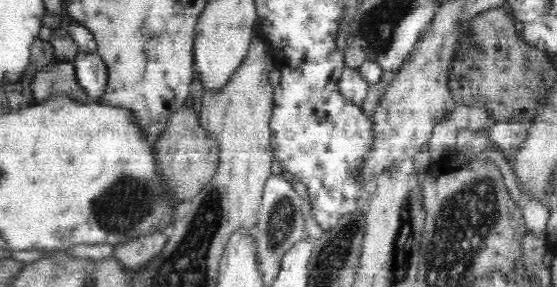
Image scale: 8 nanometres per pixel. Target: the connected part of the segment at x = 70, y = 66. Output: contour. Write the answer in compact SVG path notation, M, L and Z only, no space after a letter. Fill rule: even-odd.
M53 61L36 72L30 90L36 103L56 95L66 95L70 99L87 103L90 97L78 84L73 62Z

